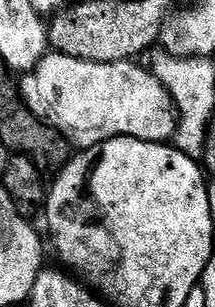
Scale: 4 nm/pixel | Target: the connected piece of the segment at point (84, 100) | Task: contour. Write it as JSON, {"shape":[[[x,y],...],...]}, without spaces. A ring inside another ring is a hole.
{"shape":[[[46,52],[33,70],[24,74],[25,82],[19,89],[29,110],[49,122],[58,133],[77,137],[104,139],[121,134],[144,141],[168,142],[176,134],[178,120],[173,119],[173,105],[169,102],[170,90],[157,80],[148,68],[140,69],[132,60],[95,63],[68,57],[66,53]]]}

